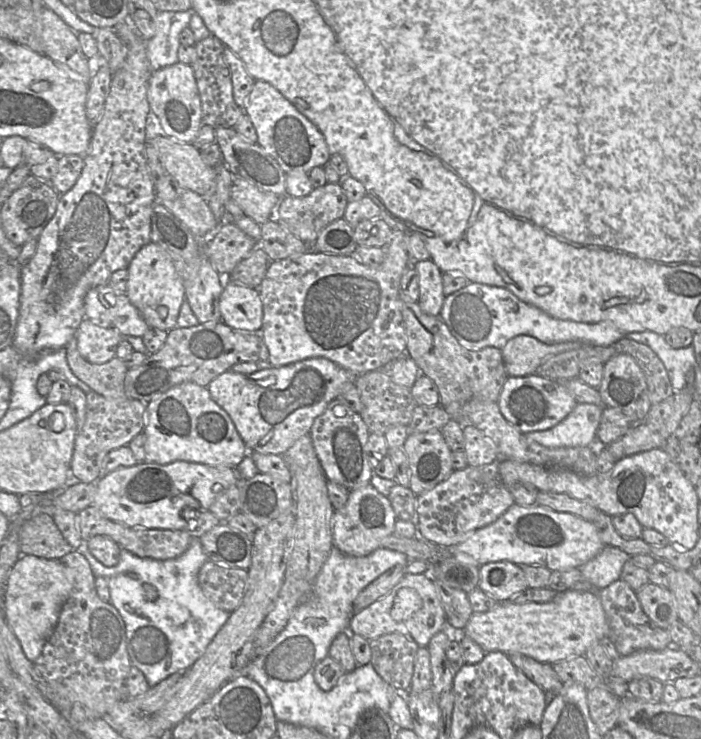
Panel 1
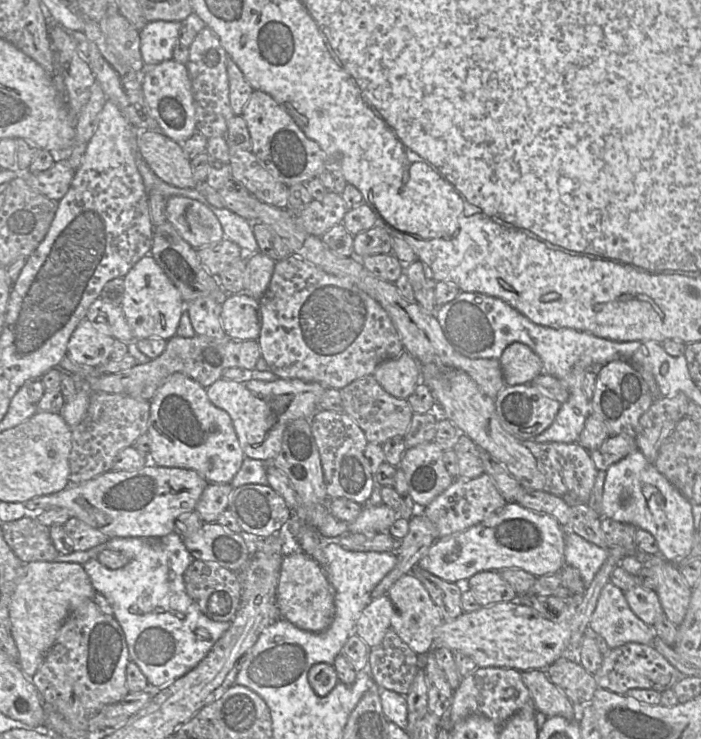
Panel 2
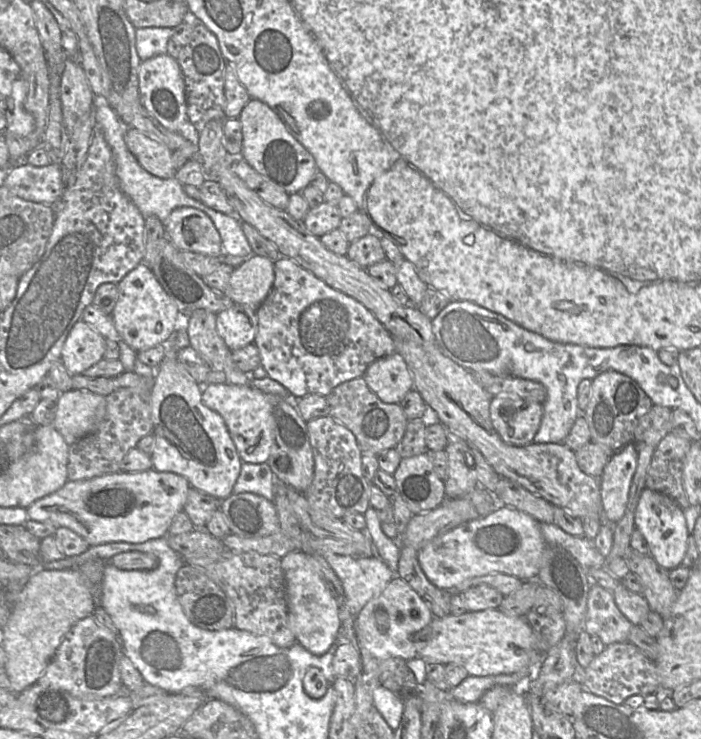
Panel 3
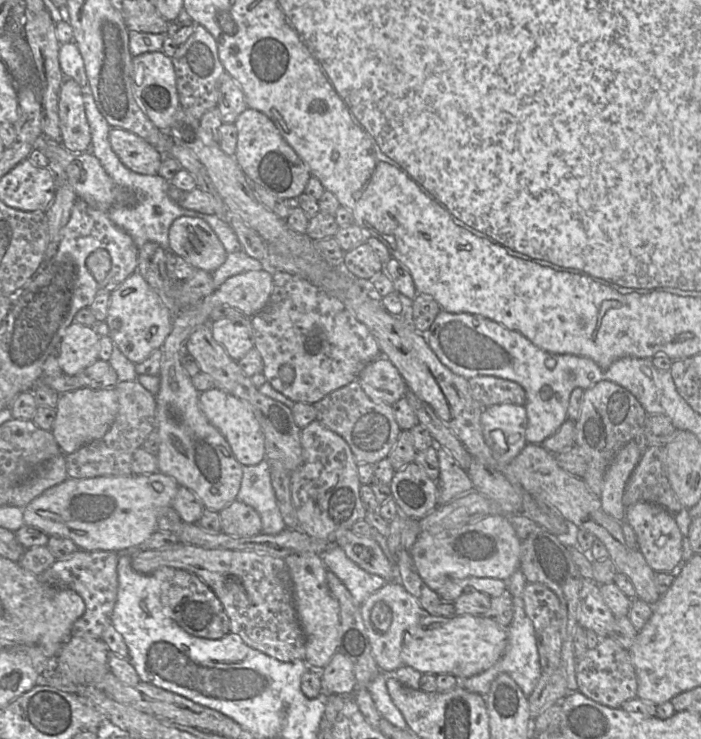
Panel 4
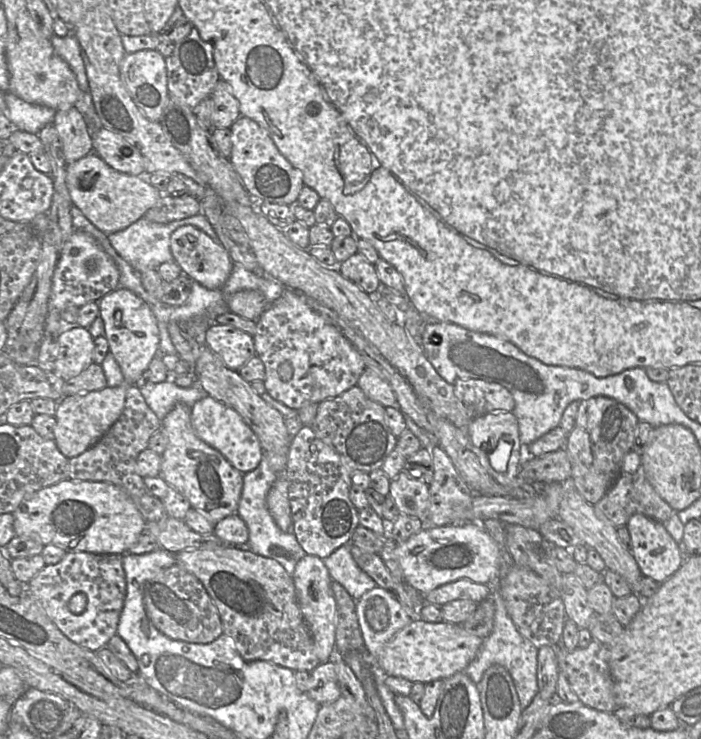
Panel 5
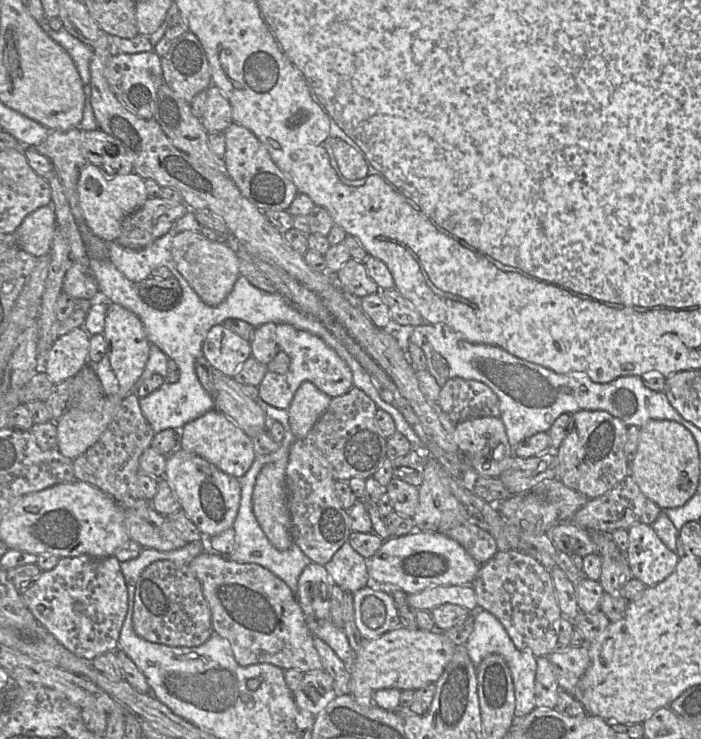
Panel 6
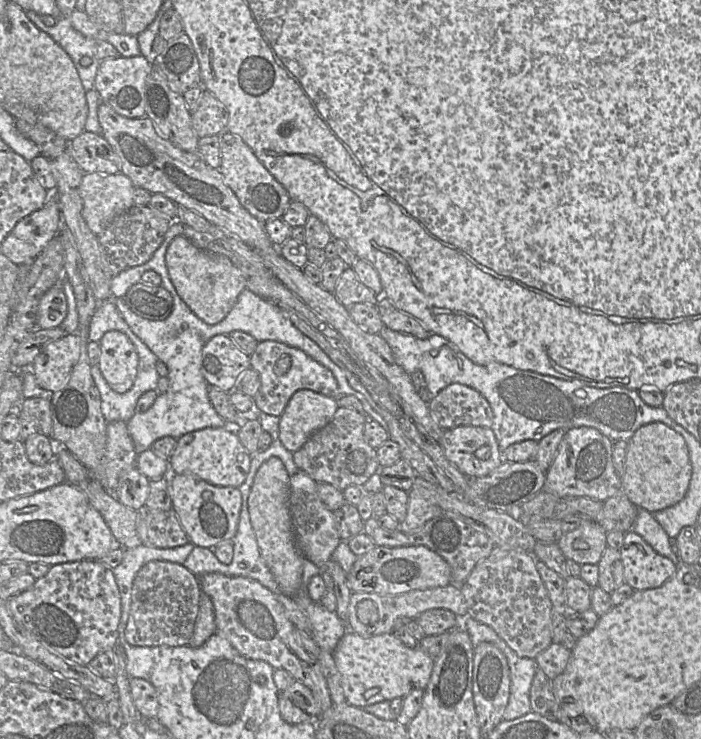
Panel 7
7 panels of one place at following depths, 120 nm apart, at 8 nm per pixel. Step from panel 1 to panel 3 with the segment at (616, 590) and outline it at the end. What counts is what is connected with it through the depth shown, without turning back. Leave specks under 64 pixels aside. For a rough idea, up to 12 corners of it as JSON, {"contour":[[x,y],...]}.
{"contour":[[593,582],[584,630],[605,646],[629,642],[632,623],[613,591]]}

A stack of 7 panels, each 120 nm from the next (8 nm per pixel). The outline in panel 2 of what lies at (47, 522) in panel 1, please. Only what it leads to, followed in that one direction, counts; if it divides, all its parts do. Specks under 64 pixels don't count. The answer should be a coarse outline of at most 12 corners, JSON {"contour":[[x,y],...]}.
{"contour":[[35,514],[2,523],[8,546],[24,564],[60,555],[50,528]]}

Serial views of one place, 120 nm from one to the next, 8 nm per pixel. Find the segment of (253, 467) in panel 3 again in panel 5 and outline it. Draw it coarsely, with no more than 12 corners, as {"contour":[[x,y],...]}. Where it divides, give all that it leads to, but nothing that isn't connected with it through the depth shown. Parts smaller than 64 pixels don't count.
{"contour":[[265,457],[243,473],[237,514],[246,548],[277,560],[293,576],[306,555],[283,532],[266,497],[277,479]]}

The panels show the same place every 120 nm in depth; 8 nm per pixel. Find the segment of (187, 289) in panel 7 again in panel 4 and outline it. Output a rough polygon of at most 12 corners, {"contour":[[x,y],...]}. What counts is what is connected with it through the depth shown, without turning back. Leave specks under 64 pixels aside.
{"contour":[[180,216],[169,250],[213,273],[227,252],[207,222]]}

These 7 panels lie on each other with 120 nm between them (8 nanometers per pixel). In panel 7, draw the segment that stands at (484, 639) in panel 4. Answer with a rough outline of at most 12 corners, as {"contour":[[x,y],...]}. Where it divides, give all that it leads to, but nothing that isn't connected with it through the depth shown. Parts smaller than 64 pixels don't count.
{"contour":[[346,631],[333,652],[359,708],[425,689],[434,659],[392,632]]}

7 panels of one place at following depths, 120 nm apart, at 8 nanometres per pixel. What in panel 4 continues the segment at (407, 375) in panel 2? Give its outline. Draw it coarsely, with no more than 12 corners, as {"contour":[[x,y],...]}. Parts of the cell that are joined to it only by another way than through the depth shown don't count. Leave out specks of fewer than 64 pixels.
{"contour":[[384,356],[357,379],[368,397],[388,405],[408,390]]}

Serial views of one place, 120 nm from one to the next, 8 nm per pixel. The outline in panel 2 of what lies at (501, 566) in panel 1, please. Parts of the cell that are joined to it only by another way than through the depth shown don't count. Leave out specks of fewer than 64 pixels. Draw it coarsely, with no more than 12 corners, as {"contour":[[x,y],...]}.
{"contour":[[500,571],[474,574],[465,583],[482,606],[514,601]]}

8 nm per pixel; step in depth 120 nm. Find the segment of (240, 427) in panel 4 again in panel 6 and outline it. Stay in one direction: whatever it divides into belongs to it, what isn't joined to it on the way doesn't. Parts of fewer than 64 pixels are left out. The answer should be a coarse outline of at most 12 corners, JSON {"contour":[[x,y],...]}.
{"contour":[[217,409],[182,427],[179,448],[236,478],[257,456]]}

